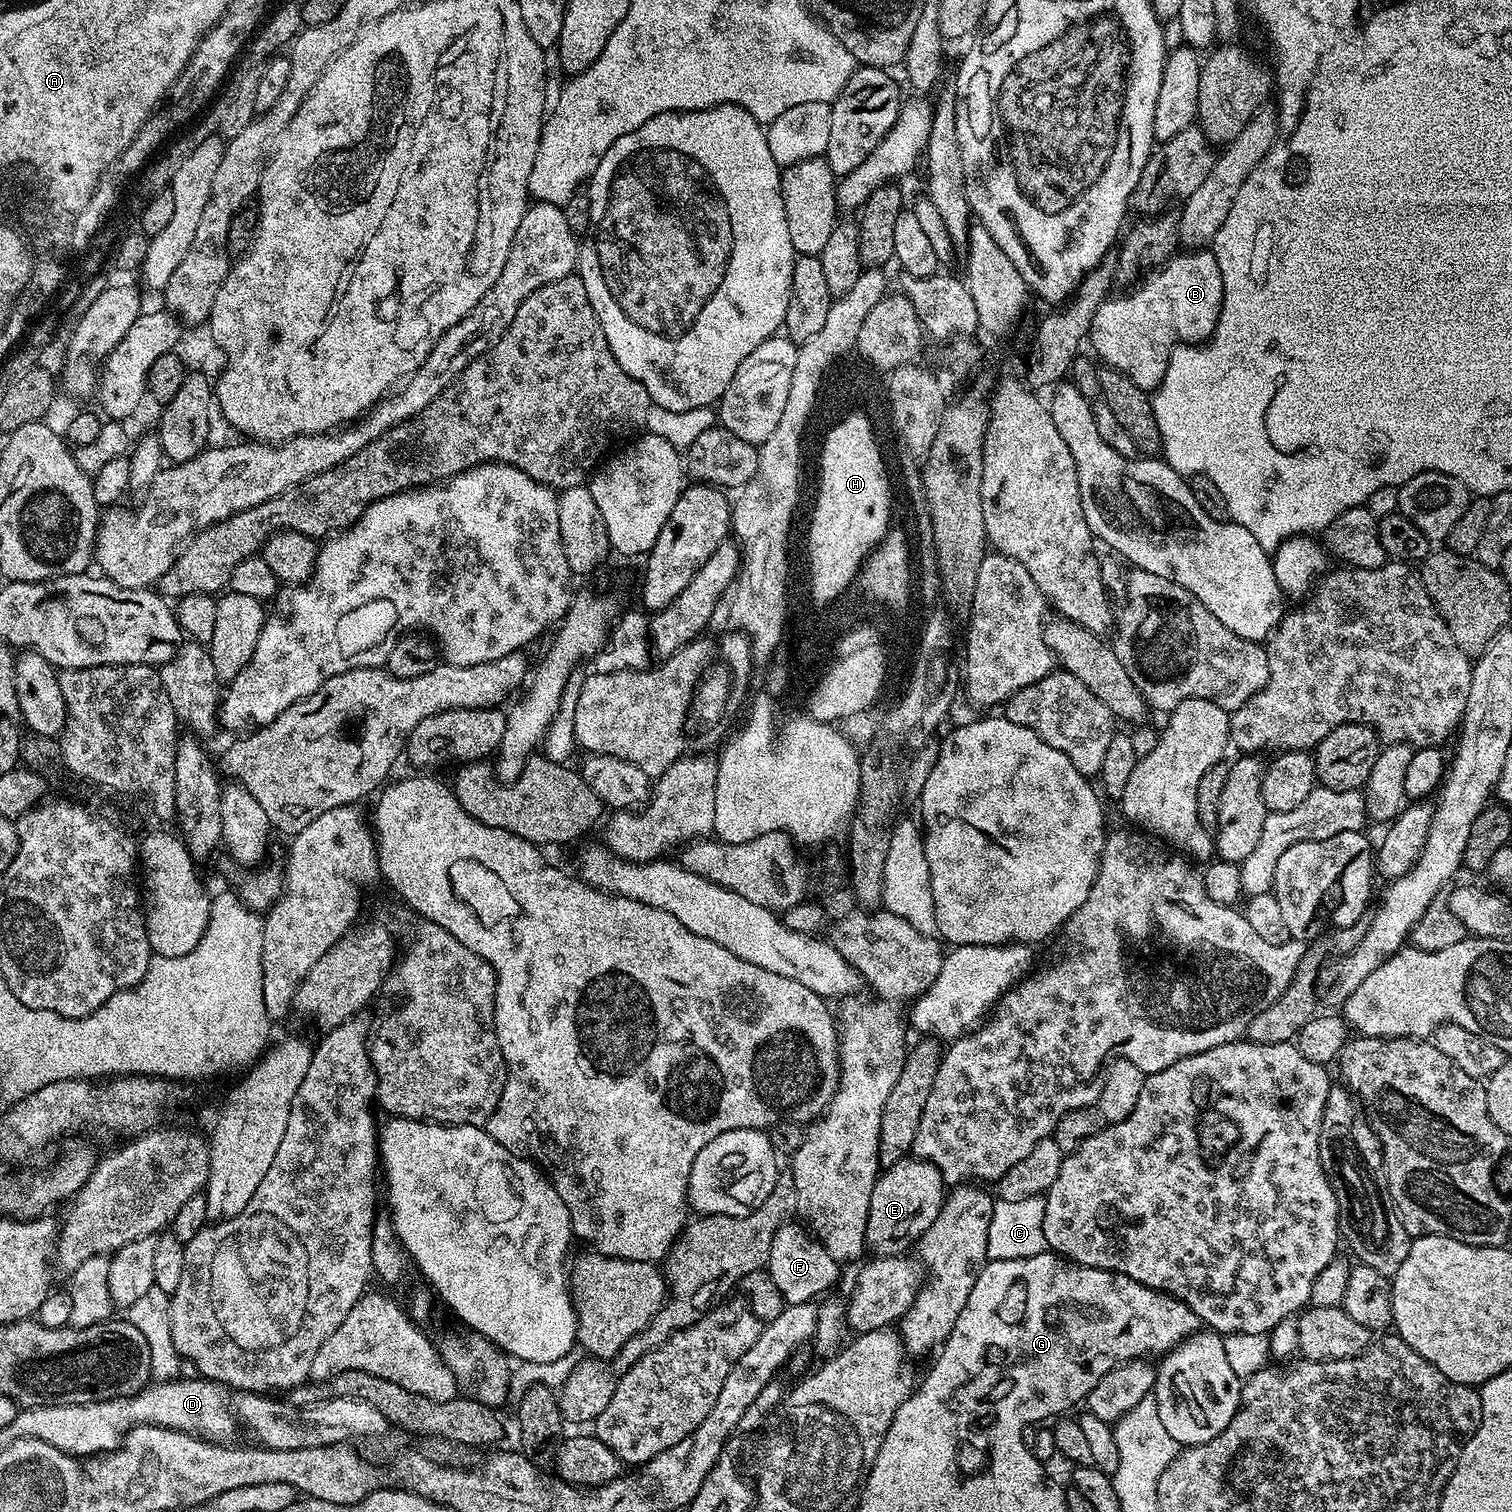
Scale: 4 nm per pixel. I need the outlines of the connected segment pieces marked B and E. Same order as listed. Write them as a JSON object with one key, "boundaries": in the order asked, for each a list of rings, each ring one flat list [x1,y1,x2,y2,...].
{"boundaries":[[[1184,250,1147,273,1125,296,1109,295,1098,306,1094,322,1088,331,1087,343,1104,359,1103,363,1129,376,1134,386,1145,390,1155,390,1166,374,1172,349,1181,344,1199,345,1211,337,1220,317,1220,307,1224,301,1222,270,1218,270,1216,255,1211,250]],[[905,1158,879,1173,870,1196,865,1240,873,1257,907,1253,938,1218,946,1199,946,1185,938,1166,929,1160]]]}

